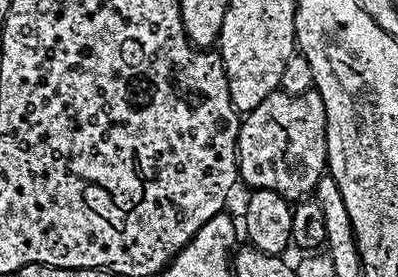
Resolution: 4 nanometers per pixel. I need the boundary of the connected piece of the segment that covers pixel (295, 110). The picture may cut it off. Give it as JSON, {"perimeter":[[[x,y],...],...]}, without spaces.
{"perimeter":[[[282,90],[271,92],[269,98],[261,102],[261,106],[242,117],[235,153],[239,156],[238,179],[242,183],[244,180],[249,186],[248,189],[273,190],[289,202],[299,202],[310,197],[319,179],[328,171],[325,102],[314,90],[296,96]]]}

